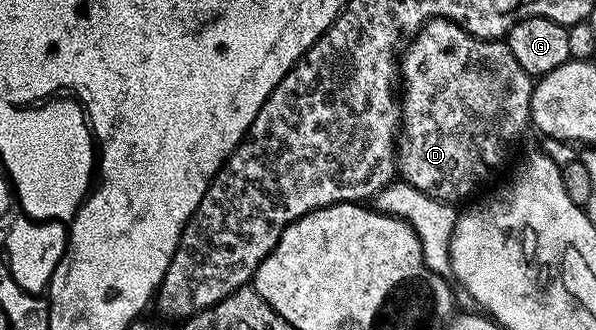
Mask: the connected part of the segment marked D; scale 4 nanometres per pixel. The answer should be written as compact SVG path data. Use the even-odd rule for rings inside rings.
M434 17L411 38L399 57L399 85L403 90L399 97L401 102L401 134L397 147L397 167L400 180L412 188L417 188L428 196L434 197L437 201L458 203L457 201L463 200L464 197L471 196L508 159L509 152L520 143L525 128L527 130L530 128L531 95L534 84L534 78L529 77L527 71L523 71L523 67L519 67L515 55L511 55L509 46L504 40L472 37L463 26L456 25L454 21L447 21L443 17Z

